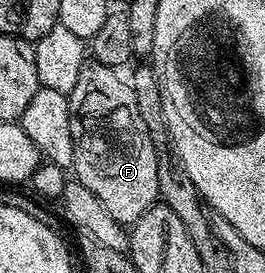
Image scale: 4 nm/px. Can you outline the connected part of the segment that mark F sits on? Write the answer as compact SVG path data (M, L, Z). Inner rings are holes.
M84 63L81 75L77 77L77 86L68 95L69 130L73 130L73 169L74 179L80 180L93 194L97 194L97 202L113 214L117 223L130 226L136 224L149 209L154 208L159 200L157 186L157 150L153 146L153 138L149 138L149 130L145 122L141 122L141 114L137 111L137 98L133 94L130 83L123 80L118 71L104 64Z

